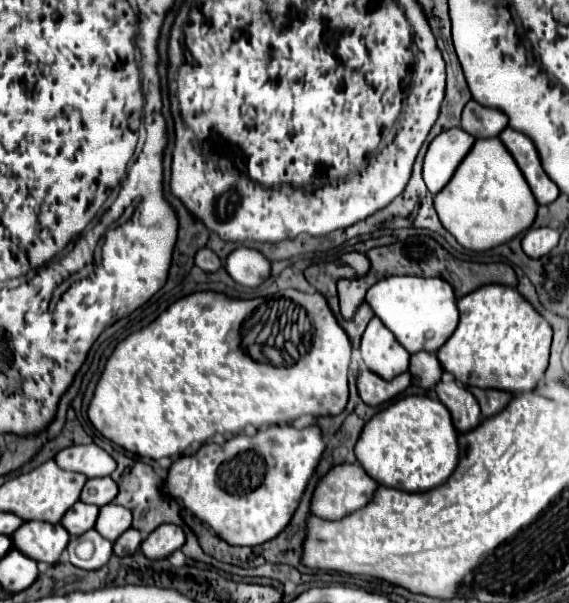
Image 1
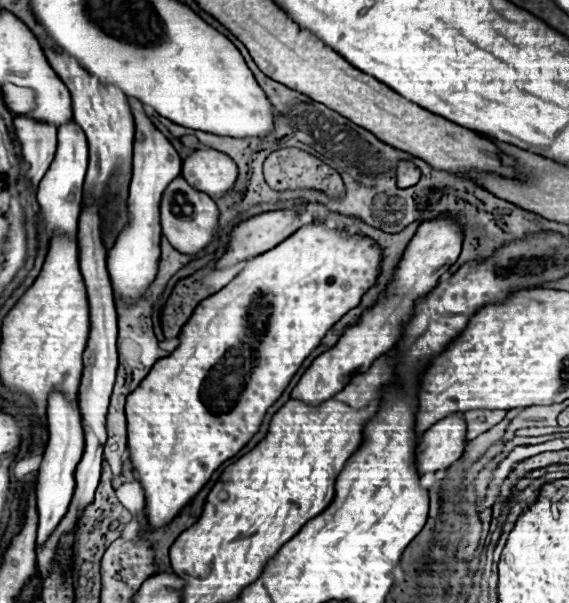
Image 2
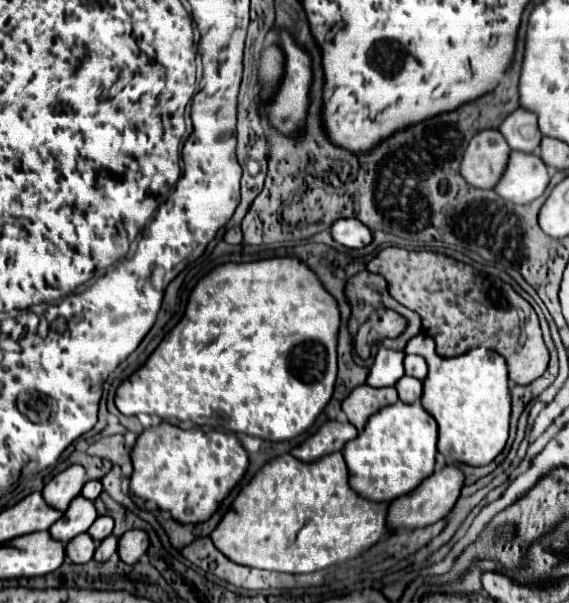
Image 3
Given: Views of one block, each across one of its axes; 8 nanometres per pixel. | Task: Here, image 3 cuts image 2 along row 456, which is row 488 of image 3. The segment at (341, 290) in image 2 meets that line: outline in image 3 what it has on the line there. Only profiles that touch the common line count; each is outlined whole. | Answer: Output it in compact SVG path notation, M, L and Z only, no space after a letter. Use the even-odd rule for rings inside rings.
M160 422L158 426L142 430L142 434L138 436L132 448L132 466L134 472L130 476L130 490L136 496L156 502L160 510L170 512L172 518L182 524L196 524L208 520L216 512L220 502L228 496L228 492L240 482L248 468L248 454L242 448L240 440L230 432L204 432L200 428L182 430L168 422Z

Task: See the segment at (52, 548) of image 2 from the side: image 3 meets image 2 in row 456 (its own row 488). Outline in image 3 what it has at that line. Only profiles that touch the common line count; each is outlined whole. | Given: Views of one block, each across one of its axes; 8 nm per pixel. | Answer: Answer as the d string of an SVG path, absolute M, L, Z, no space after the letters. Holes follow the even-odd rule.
M88 480L86 484L84 484L84 488L82 488L82 496L84 498L88 498L88 500L96 500L98 496L100 496L100 492L102 492L102 482L100 480Z

